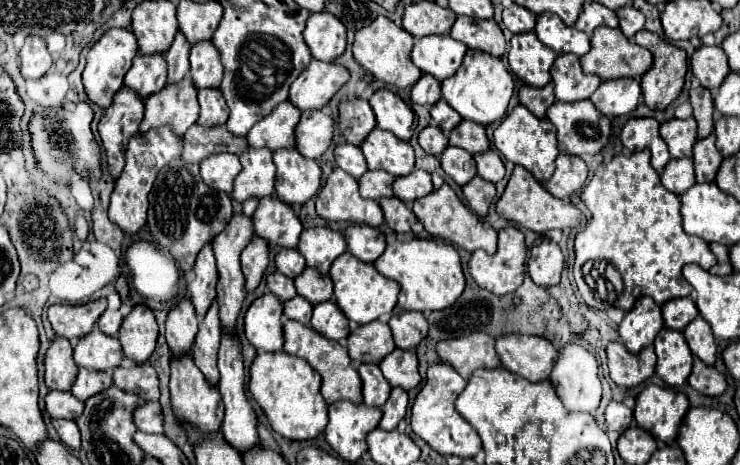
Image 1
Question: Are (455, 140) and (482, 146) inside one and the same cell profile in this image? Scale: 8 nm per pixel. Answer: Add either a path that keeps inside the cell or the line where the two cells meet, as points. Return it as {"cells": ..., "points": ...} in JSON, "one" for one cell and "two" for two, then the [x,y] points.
{"cells":"one","points":[[469,144]]}

